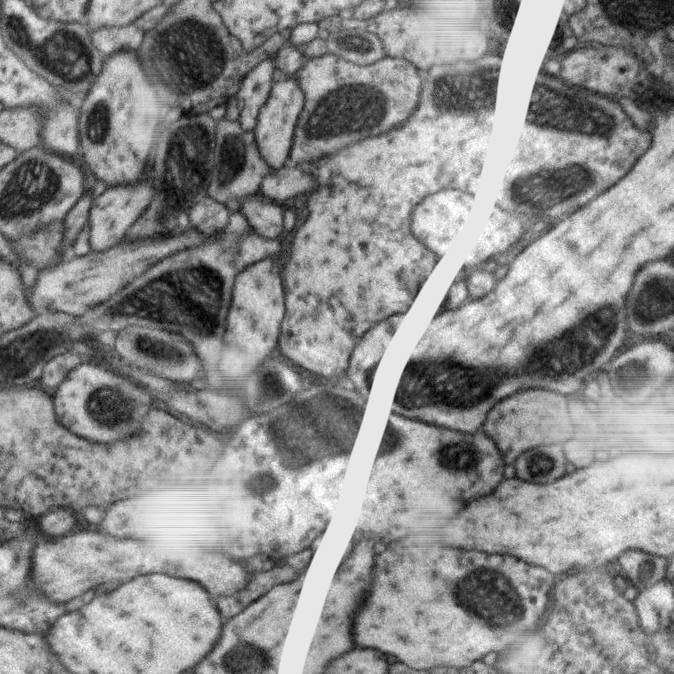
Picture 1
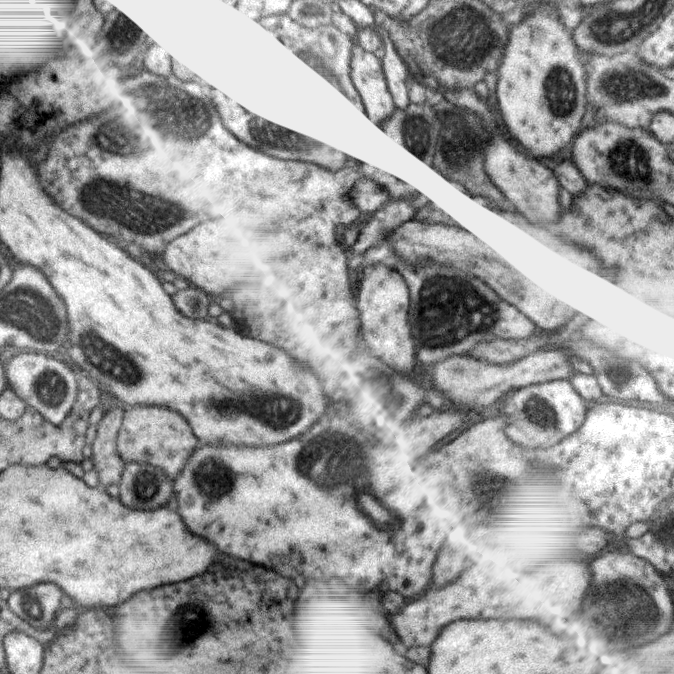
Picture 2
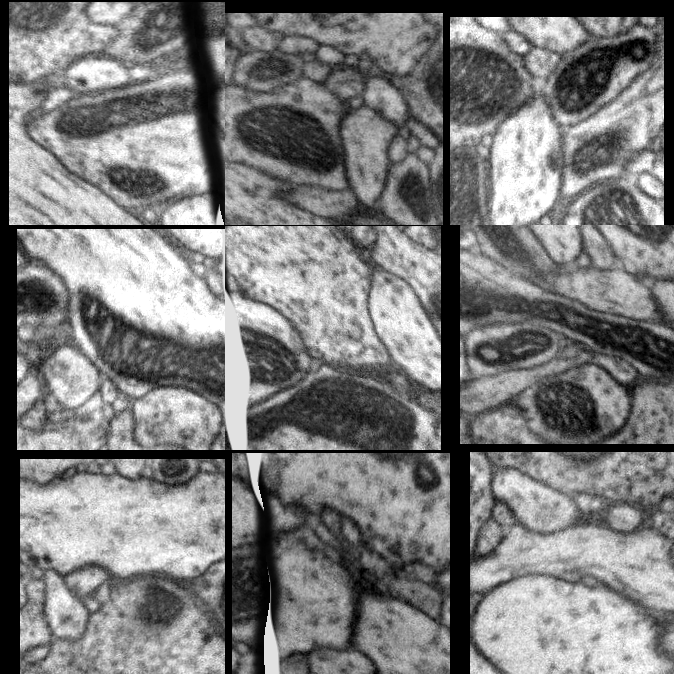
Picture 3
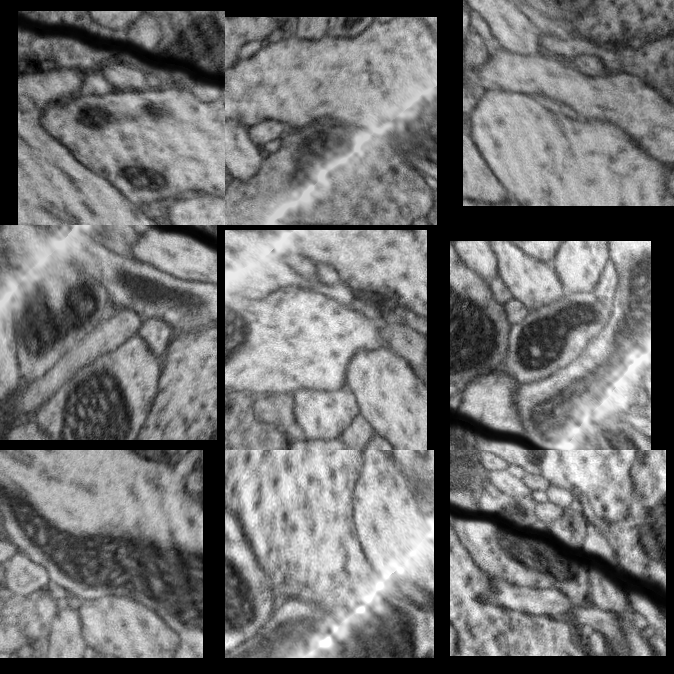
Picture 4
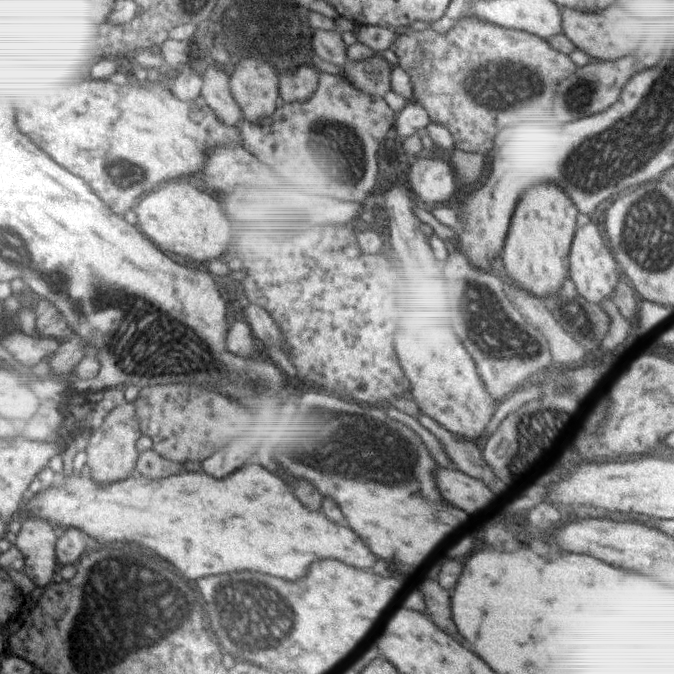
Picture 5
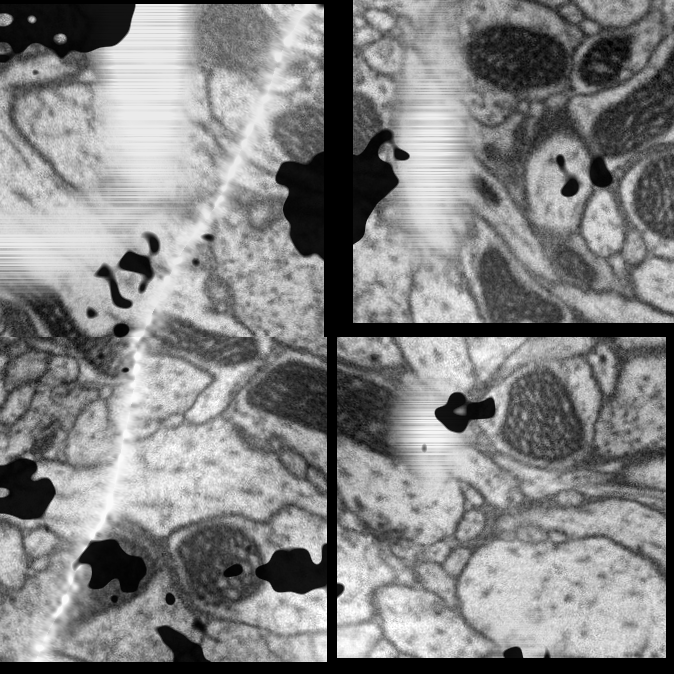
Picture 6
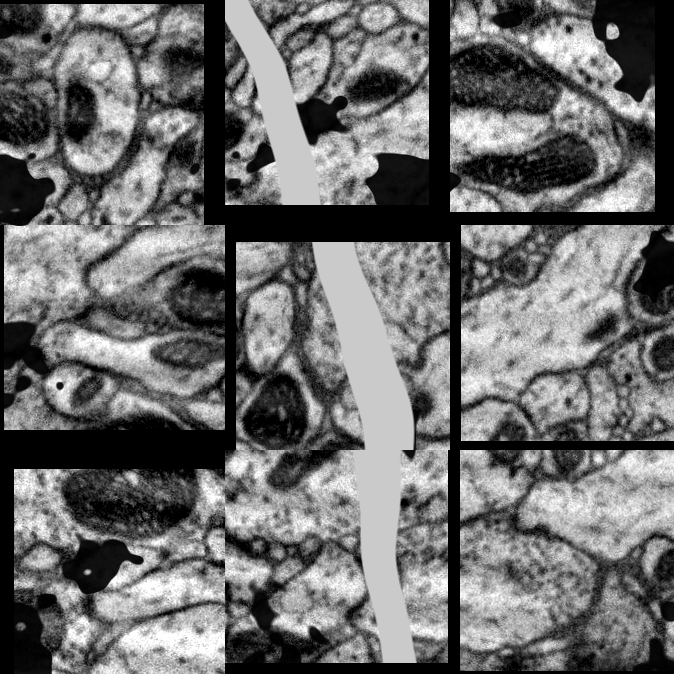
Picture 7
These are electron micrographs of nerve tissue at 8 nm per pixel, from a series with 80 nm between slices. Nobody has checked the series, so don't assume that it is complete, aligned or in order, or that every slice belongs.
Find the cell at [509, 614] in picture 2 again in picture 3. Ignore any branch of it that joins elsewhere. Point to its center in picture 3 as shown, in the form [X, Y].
[637, 563]

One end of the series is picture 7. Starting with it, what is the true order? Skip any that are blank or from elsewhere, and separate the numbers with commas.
7, 2, 1, 3, 4, 6, 5

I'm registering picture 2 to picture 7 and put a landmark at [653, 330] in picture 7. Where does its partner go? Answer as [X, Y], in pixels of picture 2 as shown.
[58, 361]

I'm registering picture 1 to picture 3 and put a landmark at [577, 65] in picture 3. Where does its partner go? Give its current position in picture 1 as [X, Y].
[80, 45]

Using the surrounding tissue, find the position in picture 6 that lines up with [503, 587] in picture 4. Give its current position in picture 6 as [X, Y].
[268, 175]

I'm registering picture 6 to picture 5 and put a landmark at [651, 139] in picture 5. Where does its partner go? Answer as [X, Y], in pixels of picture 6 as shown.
[668, 108]

